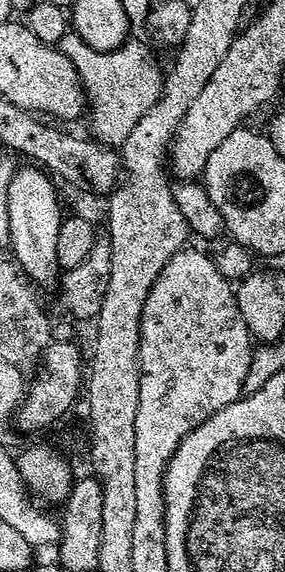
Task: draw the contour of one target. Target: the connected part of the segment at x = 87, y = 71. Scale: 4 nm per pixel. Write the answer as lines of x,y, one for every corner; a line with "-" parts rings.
67,32
57,42
58,50
72,62
72,68
76,68
82,81
88,118
90,114
89,137
111,148
121,147
122,142
128,140
128,132
136,128
140,116
144,116
162,94
163,71
158,71
157,60
143,42
127,40
114,50
97,50
92,44
84,44
84,40
73,32

